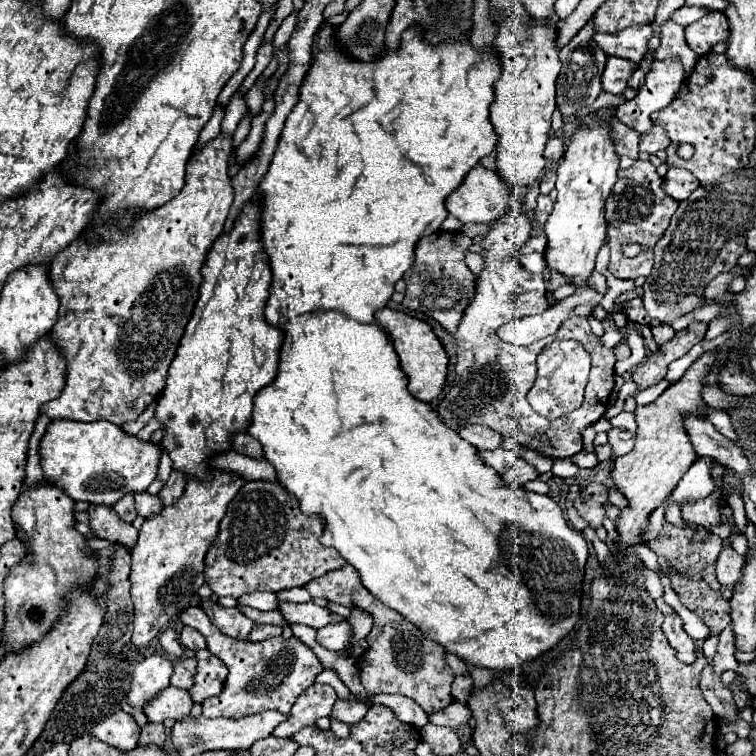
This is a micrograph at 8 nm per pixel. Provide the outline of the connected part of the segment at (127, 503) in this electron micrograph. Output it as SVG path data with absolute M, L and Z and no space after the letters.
M126 494L126 496L124 496L122 500L118 500L118 504L114 504L112 508L114 508L114 512L116 512L122 520L126 520L128 524L134 522L134 518L136 518L136 510L134 510L134 494Z

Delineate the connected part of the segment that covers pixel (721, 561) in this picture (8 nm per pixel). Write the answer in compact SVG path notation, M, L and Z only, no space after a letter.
M724 546L724 550L718 556L718 564L716 564L716 576L718 580L726 586L726 588L734 588L736 582L742 576L742 568L744 568L744 556L736 554L732 550L732 546Z

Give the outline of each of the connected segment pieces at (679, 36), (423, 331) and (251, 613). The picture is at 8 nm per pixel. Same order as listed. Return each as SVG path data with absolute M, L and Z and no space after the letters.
M666 20L664 30L662 30L662 44L660 48L654 52L656 60L666 60L666 58L678 58L684 66L686 76L690 76L690 72L694 70L694 64L698 62L698 54L686 44L684 38L684 28Z
M390 308L378 310L374 318L388 332L388 336L394 344L394 350L400 360L400 368L404 370L404 374L408 378L408 392L422 402L432 402L442 392L442 386L446 382L446 366L448 366L448 356L446 356L440 340L436 338L436 334L432 332L432 328L426 322L422 322L406 312L398 312L398 310L390 310Z
M240 606L240 612L244 614L244 616L248 616L250 620L254 620L254 622L264 622L264 624L278 624L278 626L290 626L286 620L284 620L284 616L282 616L282 612L278 612L278 608L276 610L272 610L272 612L260 612L260 610L254 610L254 608L246 608L246 606Z

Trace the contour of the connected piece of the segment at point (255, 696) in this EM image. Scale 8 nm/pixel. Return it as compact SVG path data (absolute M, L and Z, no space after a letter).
M200 606L186 608L180 614L180 620L186 626L194 626L206 638L208 650L216 654L228 666L228 678L224 682L222 694L212 696L202 704L204 708L202 714L208 718L244 718L244 716L258 714L264 710L276 710L276 712L288 714L296 698L308 686L312 686L316 674L324 670L316 654L298 638L284 640L282 636L278 636L264 642L234 640L222 634L218 628L214 628L214 624L202 612Z

